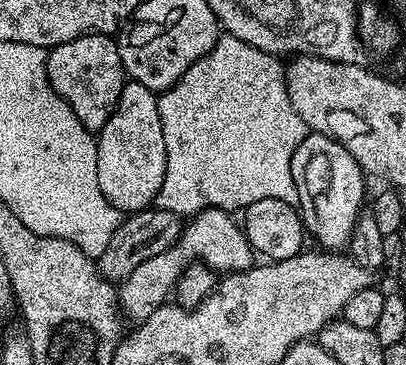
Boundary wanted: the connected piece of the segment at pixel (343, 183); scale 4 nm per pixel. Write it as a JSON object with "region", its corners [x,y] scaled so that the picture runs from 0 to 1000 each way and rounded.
{"region":[[[764,364],[724,408],[724,477],[734,575],[756,641],[771,644],[800,690],[845,690],[865,668],[867,630],[892,586],[901,471],[833,386]]]}

